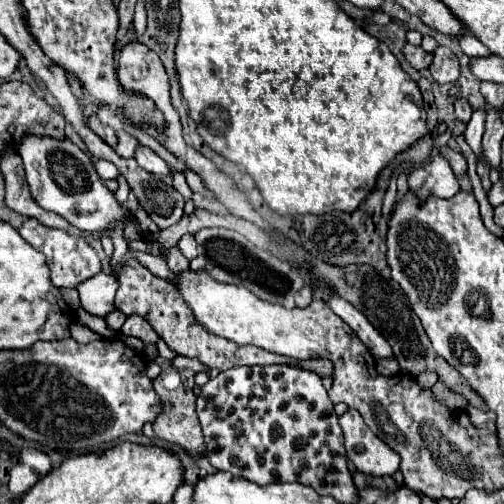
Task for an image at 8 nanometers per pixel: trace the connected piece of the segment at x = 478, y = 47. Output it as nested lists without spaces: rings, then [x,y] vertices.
[[[465,33],[465,35],[461,35],[459,37],[459,43],[461,43],[461,49],[471,57],[471,59],[475,59],[475,57],[489,57],[489,55],[493,55],[475,35],[471,35],[471,33]]]

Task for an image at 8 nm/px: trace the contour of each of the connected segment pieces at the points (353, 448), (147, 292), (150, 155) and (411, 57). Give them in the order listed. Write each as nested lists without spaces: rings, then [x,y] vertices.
[[[347,409],[339,417],[339,425],[345,437],[345,449],[349,461],[357,471],[367,475],[393,475],[399,469],[399,457],[389,445],[385,445],[363,421],[363,417]]]
[[[131,259],[129,263],[123,265],[119,277],[119,291],[115,295],[115,307],[119,311],[123,311],[125,315],[143,315],[153,329],[157,331],[157,335],[161,339],[165,339],[165,343],[177,351],[179,355],[185,357],[197,357],[201,359],[209,369],[217,369],[217,371],[225,371],[225,369],[233,369],[233,367],[241,367],[241,365],[273,365],[273,363],[295,363],[293,359],[285,359],[281,355],[269,353],[269,351],[261,351],[261,349],[253,349],[253,347],[239,347],[233,345],[233,341],[229,339],[221,339],[213,333],[209,333],[193,315],[193,311],[189,309],[189,305],[181,299],[179,291],[175,285],[171,285],[165,279],[155,277],[147,267],[143,267],[137,259]]]
[[[137,145],[135,159],[137,159],[137,163],[139,163],[143,169],[147,169],[149,173],[153,173],[153,175],[157,175],[157,177],[165,177],[165,175],[171,173],[169,167],[167,167],[167,163],[165,163],[157,153],[153,153],[149,147],[145,147],[145,145]]]
[[[405,45],[405,57],[411,63],[413,69],[421,71],[421,69],[429,69],[429,65],[433,63],[433,55],[425,53],[421,47],[413,47],[413,45]]]

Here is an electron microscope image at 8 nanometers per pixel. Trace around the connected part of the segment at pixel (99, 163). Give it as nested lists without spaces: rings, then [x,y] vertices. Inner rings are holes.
[[[97,159],[97,161],[95,161],[95,169],[97,169],[97,173],[101,175],[103,181],[107,181],[107,179],[117,179],[117,175],[119,175],[117,167],[115,167],[111,161],[105,161],[105,159]]]

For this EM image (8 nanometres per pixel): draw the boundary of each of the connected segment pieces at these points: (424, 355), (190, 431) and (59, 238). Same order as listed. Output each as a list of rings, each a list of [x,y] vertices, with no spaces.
[[[317,261],[317,273],[323,273],[321,277],[325,277],[325,281],[333,281],[333,285],[337,285],[339,297],[347,299],[355,309],[361,309],[361,313],[365,313],[365,317],[369,317],[369,321],[373,321],[373,325],[377,325],[377,329],[381,329],[381,333],[385,333],[385,339],[391,343],[393,355],[397,357],[403,373],[417,375],[417,373],[427,371],[427,369],[437,371],[439,379],[443,383],[447,383],[453,391],[457,391],[469,399],[469,405],[479,407],[483,411],[489,411],[485,399],[481,395],[477,395],[473,389],[469,389],[467,379],[461,377],[449,363],[443,361],[443,357],[439,357],[435,353],[419,317],[415,315],[415,311],[409,303],[409,299],[405,297],[403,289],[393,279],[383,281],[381,273],[377,273],[371,265],[337,267],[337,265],[329,265],[323,261]]]
[[[185,369],[179,375],[179,383],[177,387],[167,387],[165,377],[167,373],[163,371],[153,383],[155,383],[155,391],[163,401],[163,413],[155,419],[153,423],[153,431],[159,439],[169,441],[173,445],[183,447],[189,455],[203,455],[205,453],[205,439],[201,433],[201,425],[197,421],[197,413],[195,413],[195,393],[193,393],[193,385],[195,385],[195,373],[191,369]]]
[[[27,219],[21,225],[19,233],[31,247],[45,253],[47,265],[51,269],[51,283],[59,289],[77,289],[83,281],[101,273],[101,259],[97,257],[95,249],[77,233],[67,233],[63,229],[53,229],[53,227],[41,225],[37,219]]]

